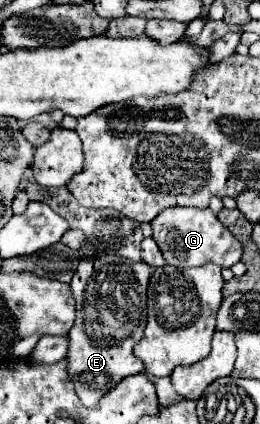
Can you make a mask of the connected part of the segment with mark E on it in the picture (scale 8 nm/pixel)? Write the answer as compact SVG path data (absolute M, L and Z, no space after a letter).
M102 253L98 259L80 259L70 281L76 301L76 323L68 335L66 361L68 375L84 407L98 405L100 397L114 389L118 381L144 371L144 363L134 355L134 345L142 339L146 327L146 287L152 271L144 261L130 263L108 253Z

